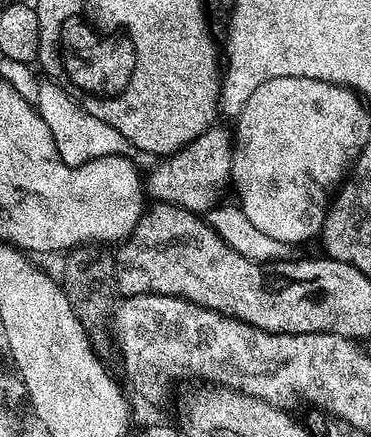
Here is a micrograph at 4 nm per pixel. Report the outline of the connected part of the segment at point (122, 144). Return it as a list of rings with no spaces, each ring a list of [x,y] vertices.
[[[53,80],[39,81],[36,109],[44,124],[48,124],[48,132],[52,132],[52,140],[56,140],[56,148],[64,164],[83,166],[100,156],[119,154],[142,168],[155,165],[155,155],[136,149],[124,136],[120,136],[120,132],[116,132],[116,128],[112,128],[112,124],[104,124],[104,120],[96,120],[96,116],[89,114],[71,91]]]

